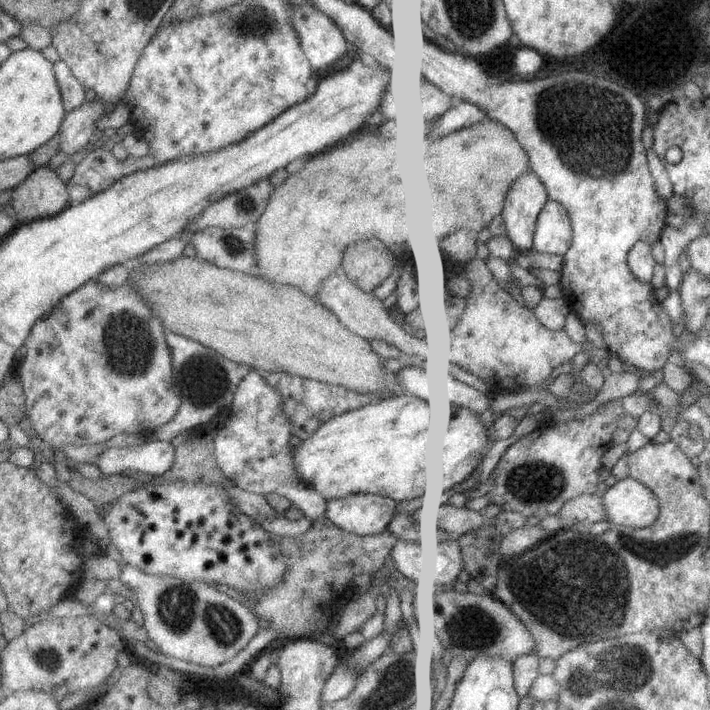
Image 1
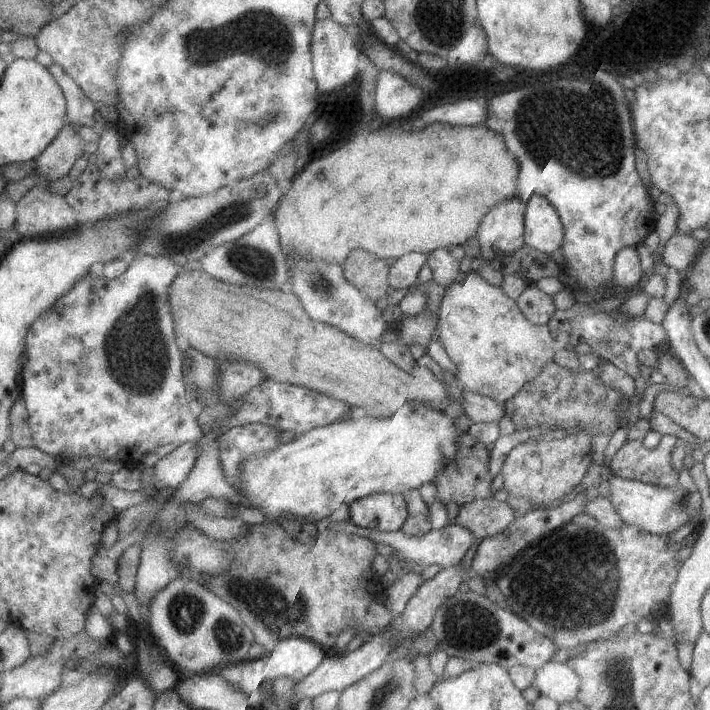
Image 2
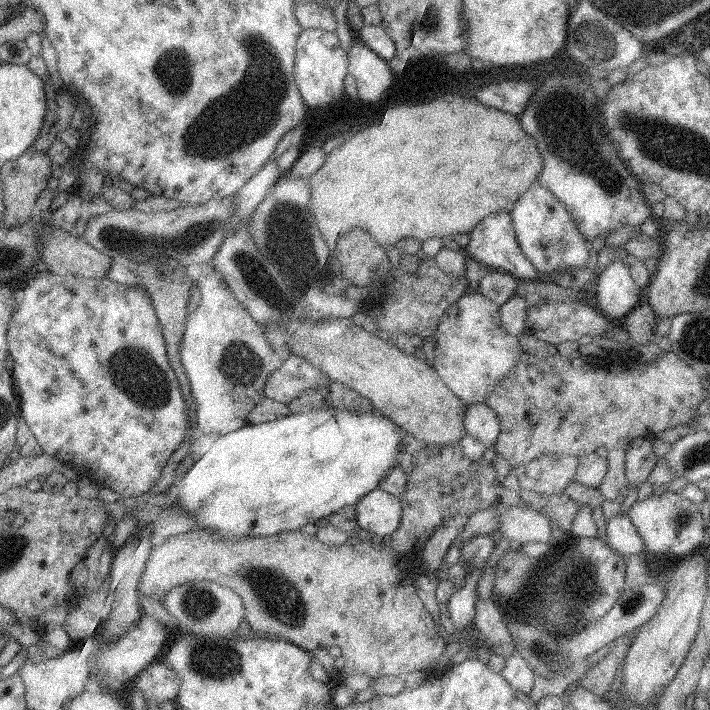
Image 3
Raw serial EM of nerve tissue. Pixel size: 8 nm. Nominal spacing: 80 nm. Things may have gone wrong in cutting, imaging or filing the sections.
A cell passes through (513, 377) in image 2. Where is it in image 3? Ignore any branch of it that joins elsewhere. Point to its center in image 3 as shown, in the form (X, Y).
(473, 351)

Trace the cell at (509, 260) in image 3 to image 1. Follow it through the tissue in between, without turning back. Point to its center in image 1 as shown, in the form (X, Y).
(525, 198)

